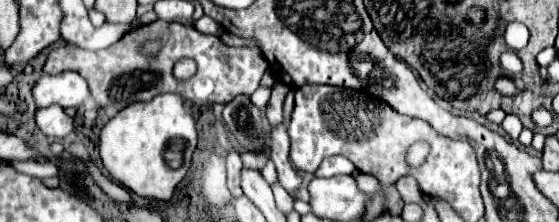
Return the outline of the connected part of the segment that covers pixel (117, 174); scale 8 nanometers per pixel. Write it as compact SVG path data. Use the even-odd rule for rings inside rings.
M160 94L150 102L134 102L120 110L100 132L100 158L110 176L138 196L170 200L190 170L196 150L196 126L176 94Z

